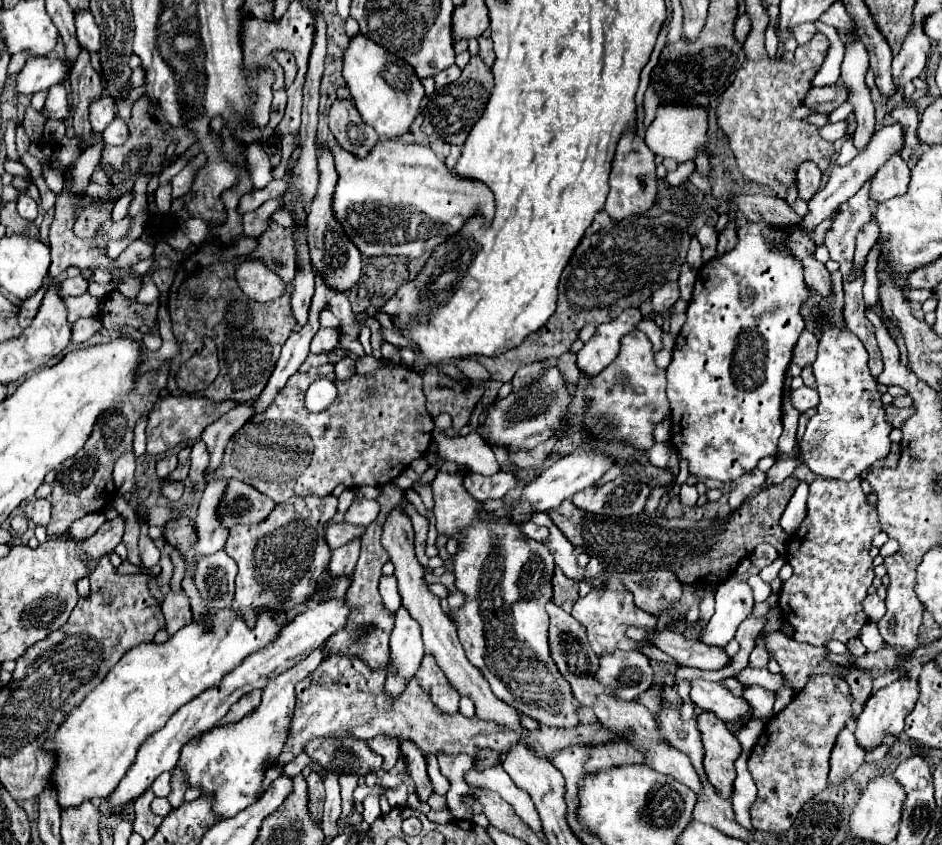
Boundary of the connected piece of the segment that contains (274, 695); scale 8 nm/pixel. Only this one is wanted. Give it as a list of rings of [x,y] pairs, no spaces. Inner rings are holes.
[[[318,648],[310,654],[310,658],[302,660],[294,668],[278,674],[272,678],[264,692],[262,702],[256,706],[254,712],[246,714],[242,720],[234,724],[218,724],[198,738],[192,738],[180,752],[178,766],[186,770],[186,778],[190,786],[202,788],[202,798],[212,800],[212,814],[216,820],[232,818],[234,814],[242,812],[246,806],[252,806],[258,798],[262,798],[264,776],[278,760],[282,746],[288,738],[290,730],[290,716],[294,714],[296,706],[296,684],[302,682],[316,666],[322,662],[324,650]]]

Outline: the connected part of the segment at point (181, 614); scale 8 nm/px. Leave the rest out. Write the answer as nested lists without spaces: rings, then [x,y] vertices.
[[[170,590],[162,602],[162,612],[166,616],[166,628],[168,634],[172,636],[176,630],[186,626],[192,620],[192,610],[190,610],[190,598],[186,592],[180,590]]]

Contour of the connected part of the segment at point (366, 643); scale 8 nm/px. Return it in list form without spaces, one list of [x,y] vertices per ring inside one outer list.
[[[390,482],[380,488],[380,495],[376,501],[380,505],[380,514],[378,518],[366,526],[366,532],[362,536],[362,550],[360,550],[360,558],[356,564],[356,570],[352,574],[352,586],[346,594],[346,606],[348,606],[348,620],[346,626],[342,630],[338,630],[336,634],[332,634],[324,648],[326,648],[326,656],[334,654],[334,652],[342,652],[348,656],[356,656],[362,658],[362,662],[366,662],[366,666],[380,670],[388,664],[388,640],[390,640],[390,630],[394,628],[394,612],[390,612],[378,592],[378,582],[382,576],[382,566],[388,562],[388,554],[380,544],[380,534],[382,534],[382,524],[386,520],[386,514],[401,502],[404,498],[404,490],[399,488],[394,482]]]

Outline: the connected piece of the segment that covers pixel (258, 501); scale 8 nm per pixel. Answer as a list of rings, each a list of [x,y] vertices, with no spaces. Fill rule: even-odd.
[[[230,480],[226,496],[220,504],[220,518],[226,528],[232,528],[236,524],[260,522],[272,512],[274,504],[276,502],[272,502],[266,494],[254,490],[254,486]]]

